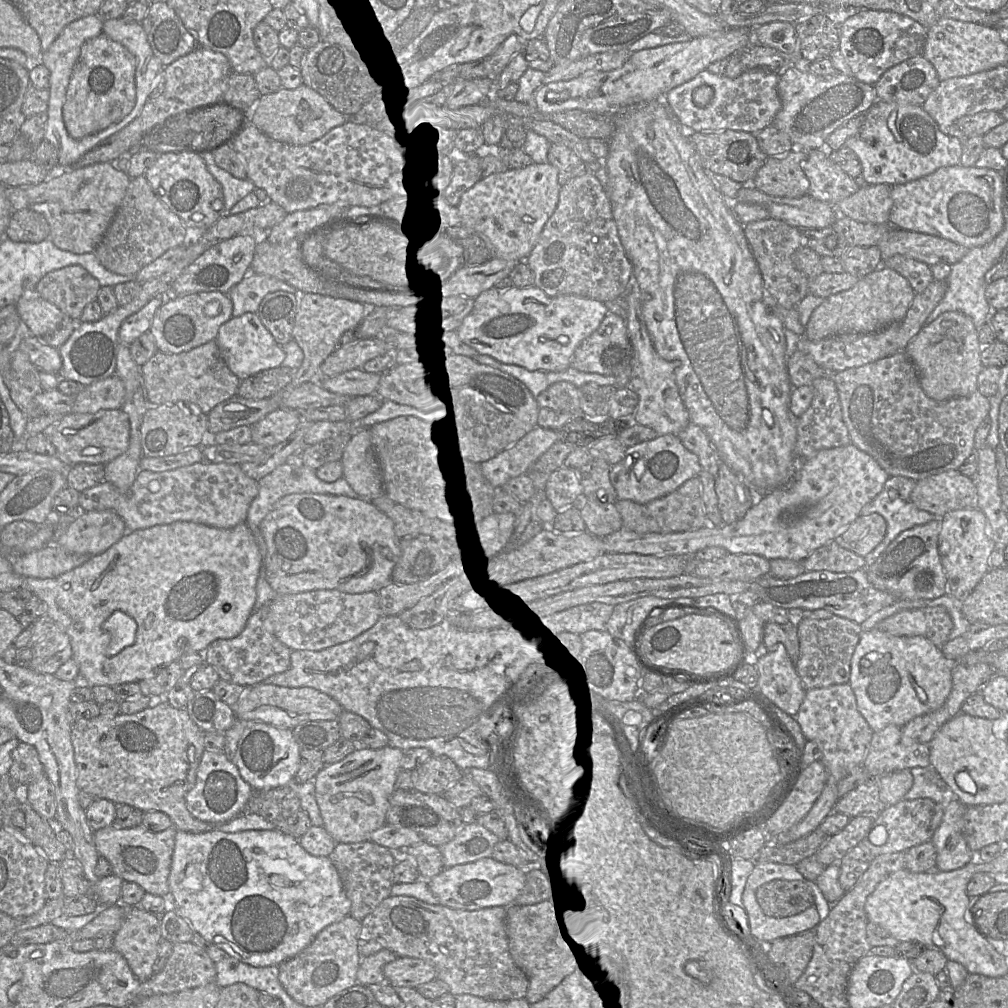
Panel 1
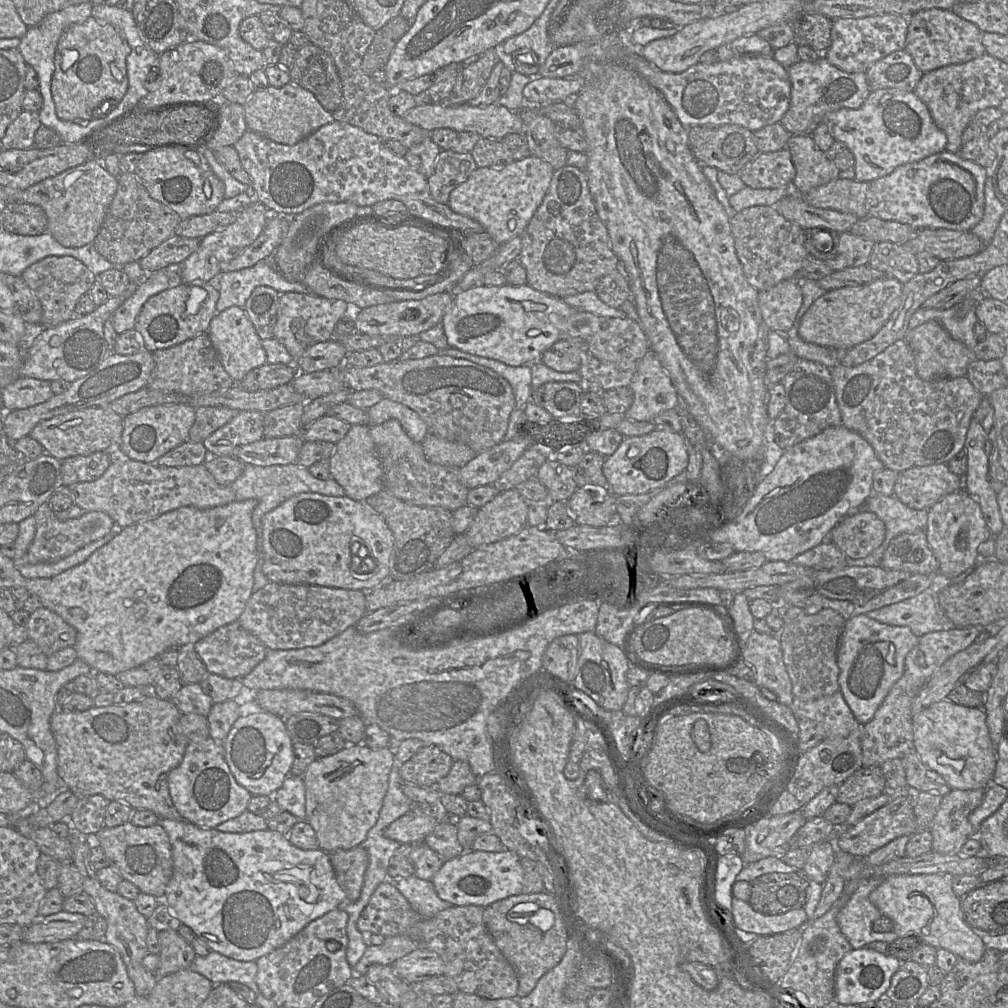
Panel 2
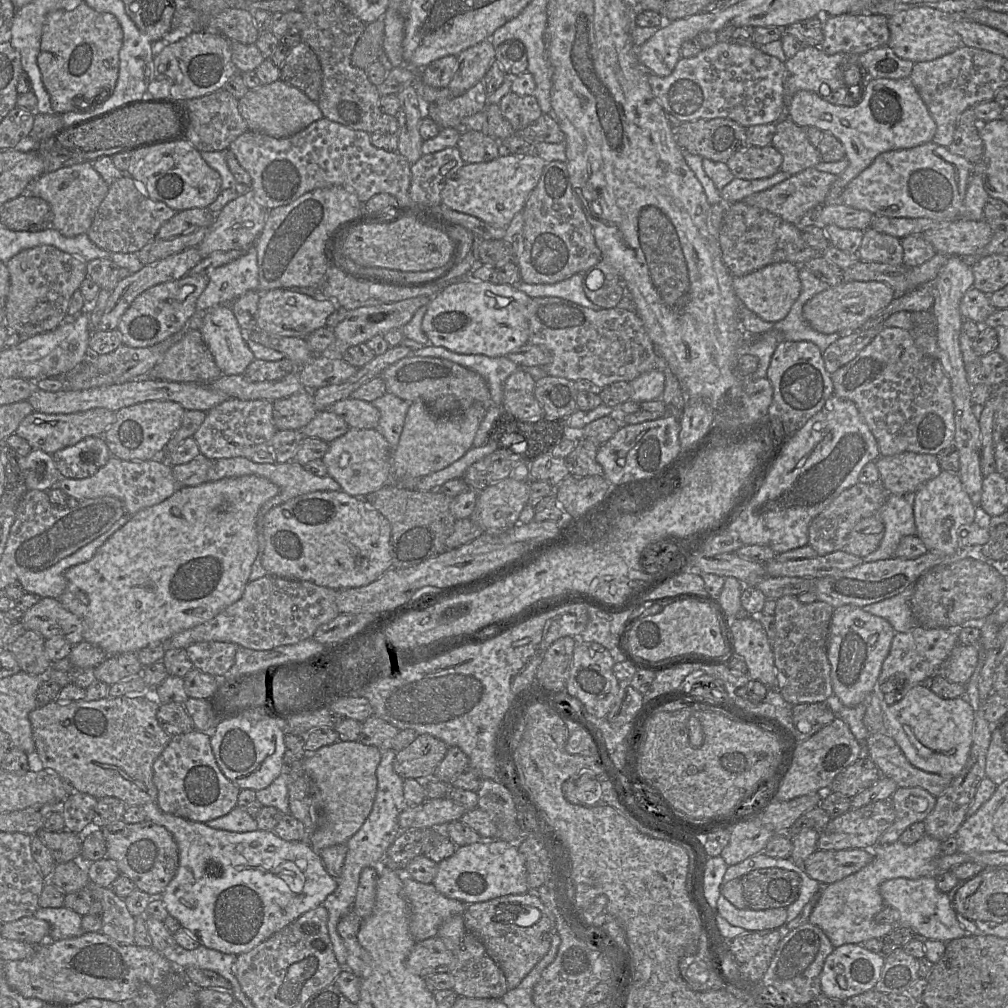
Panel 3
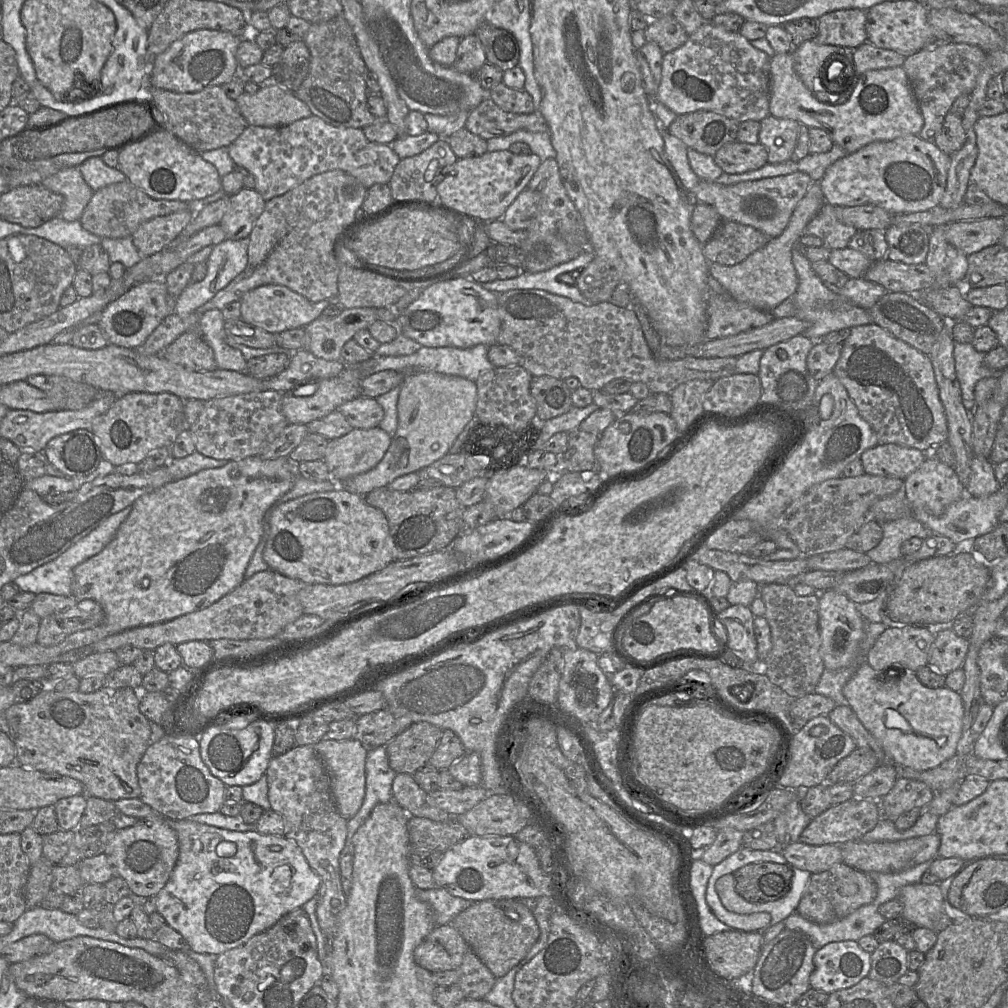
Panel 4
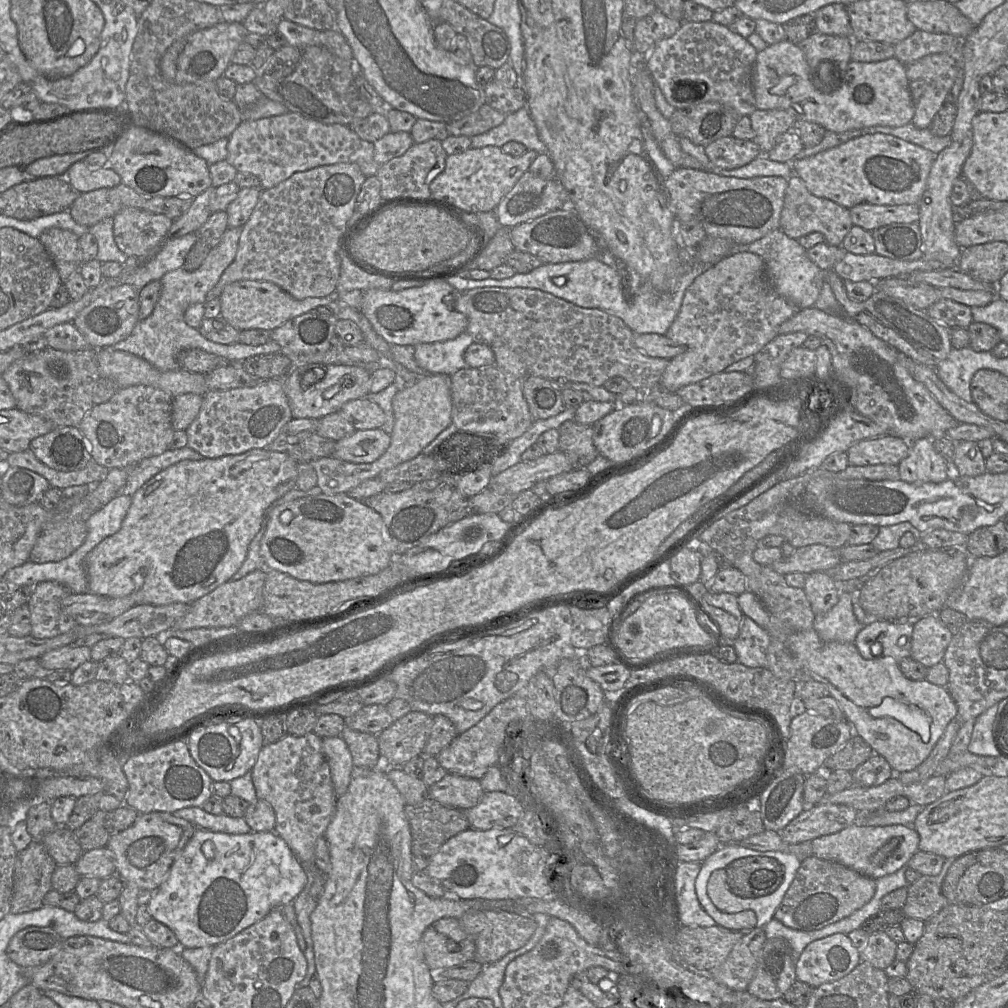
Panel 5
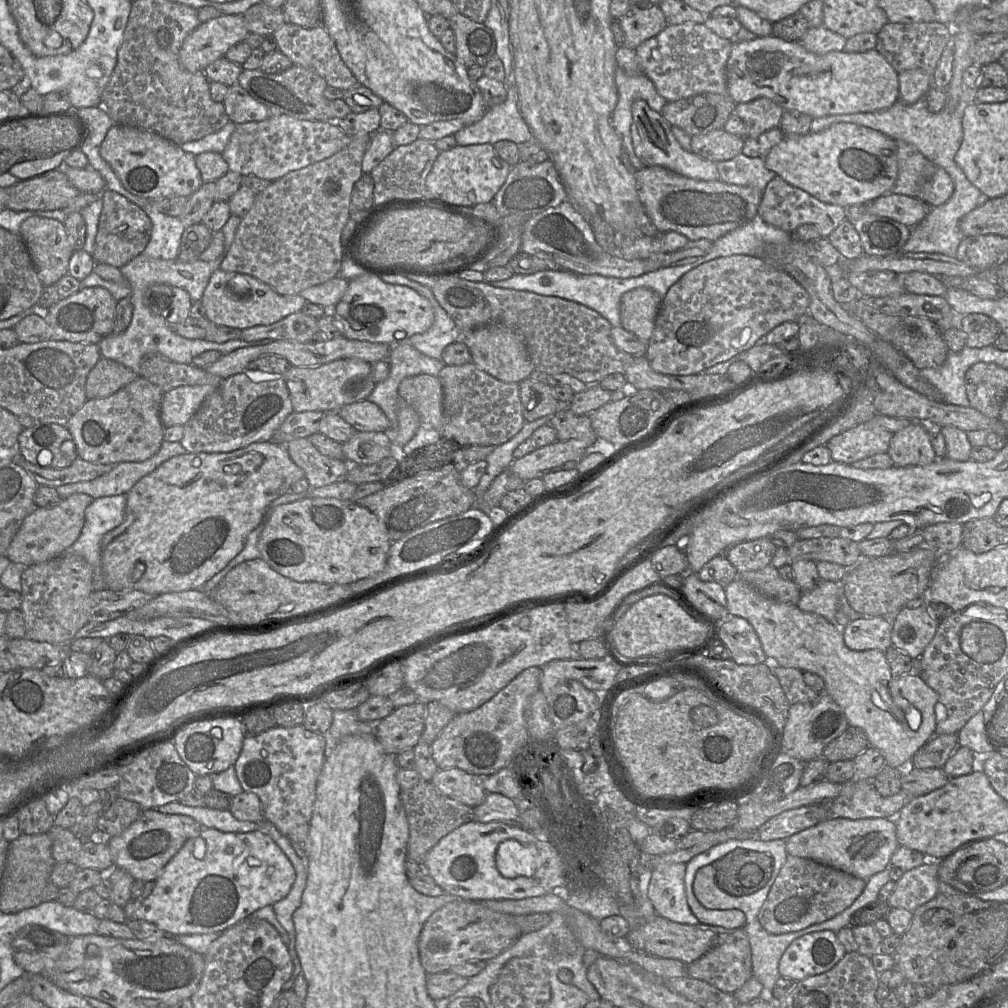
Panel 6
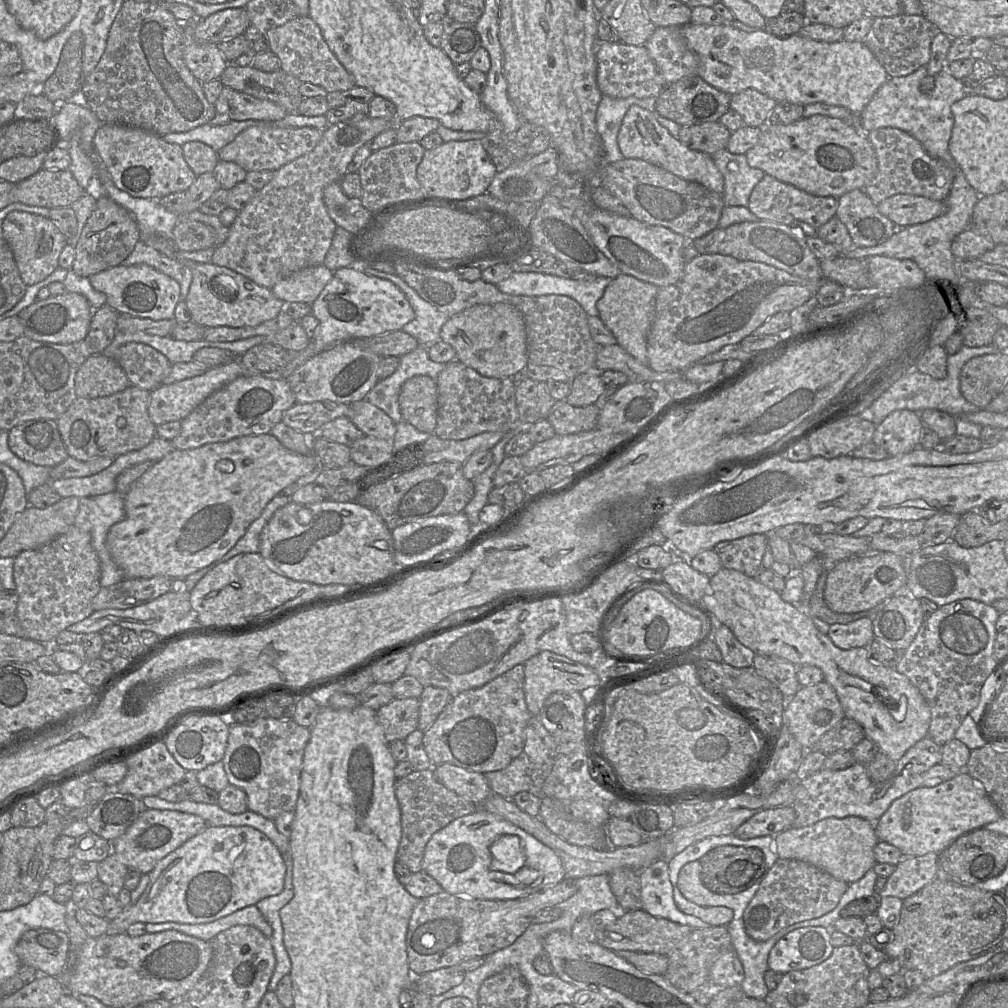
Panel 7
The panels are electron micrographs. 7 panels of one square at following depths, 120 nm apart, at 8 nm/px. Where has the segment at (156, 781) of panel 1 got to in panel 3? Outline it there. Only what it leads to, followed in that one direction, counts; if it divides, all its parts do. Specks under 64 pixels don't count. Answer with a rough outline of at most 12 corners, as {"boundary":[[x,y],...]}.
{"boundary":[[143,695],[29,714],[43,768],[71,792],[156,803],[172,738]]}

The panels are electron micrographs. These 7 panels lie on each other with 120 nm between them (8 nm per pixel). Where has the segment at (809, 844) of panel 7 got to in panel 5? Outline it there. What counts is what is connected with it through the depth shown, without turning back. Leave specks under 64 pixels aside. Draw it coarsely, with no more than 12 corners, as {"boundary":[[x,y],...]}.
{"boundary":[[855,824],[812,840],[813,856],[878,879],[906,866],[919,835]]}

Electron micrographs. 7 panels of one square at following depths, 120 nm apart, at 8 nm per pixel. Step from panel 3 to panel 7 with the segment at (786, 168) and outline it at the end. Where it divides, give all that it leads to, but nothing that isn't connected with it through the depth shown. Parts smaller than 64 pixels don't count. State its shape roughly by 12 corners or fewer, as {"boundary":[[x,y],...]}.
{"boundary":[[755,89],[731,95],[744,125],[762,127],[777,101]]}

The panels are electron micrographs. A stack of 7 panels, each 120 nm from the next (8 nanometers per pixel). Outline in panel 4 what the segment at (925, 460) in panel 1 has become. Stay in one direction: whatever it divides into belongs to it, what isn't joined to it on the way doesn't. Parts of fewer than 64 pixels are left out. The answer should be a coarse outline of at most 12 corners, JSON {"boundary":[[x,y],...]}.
{"boundary":[[876,324],[833,373],[878,443],[930,453],[948,424],[928,355]]}

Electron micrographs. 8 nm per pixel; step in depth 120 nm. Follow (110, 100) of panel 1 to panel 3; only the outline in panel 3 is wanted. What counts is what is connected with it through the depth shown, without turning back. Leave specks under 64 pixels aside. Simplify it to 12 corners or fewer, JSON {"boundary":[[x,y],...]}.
{"boundary":[[85,1],[47,15],[37,65],[56,114],[109,97],[123,31]]}

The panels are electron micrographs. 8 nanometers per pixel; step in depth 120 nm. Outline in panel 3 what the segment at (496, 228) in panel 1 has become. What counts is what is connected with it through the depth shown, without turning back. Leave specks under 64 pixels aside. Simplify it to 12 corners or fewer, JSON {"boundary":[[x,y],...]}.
{"boundary":[[536,153],[465,163],[441,205],[507,228],[545,164]]}

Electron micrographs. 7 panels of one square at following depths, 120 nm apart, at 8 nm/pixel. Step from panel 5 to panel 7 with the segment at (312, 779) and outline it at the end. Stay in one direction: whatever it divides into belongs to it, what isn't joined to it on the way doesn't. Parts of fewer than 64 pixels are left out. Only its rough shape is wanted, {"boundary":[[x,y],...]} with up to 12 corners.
{"boundary":[[230,722],[222,763],[248,810],[295,812],[309,728]]}

